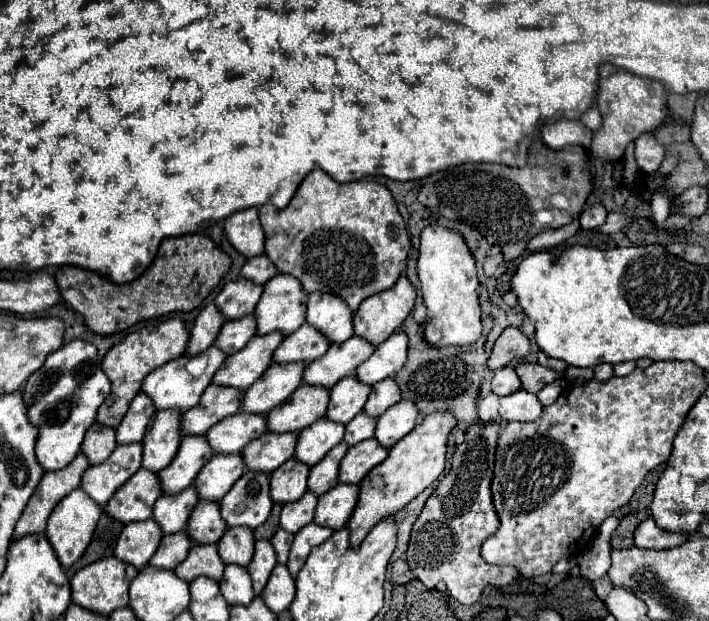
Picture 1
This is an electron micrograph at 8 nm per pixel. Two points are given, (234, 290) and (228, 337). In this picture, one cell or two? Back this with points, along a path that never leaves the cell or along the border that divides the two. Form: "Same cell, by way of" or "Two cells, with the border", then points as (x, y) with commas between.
Two cells, with the border (224, 322), (234, 321), (235, 319), (242, 319), (243, 317), (248, 317), (249, 315), (253, 314)

